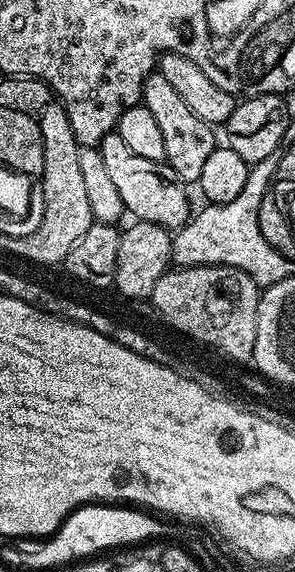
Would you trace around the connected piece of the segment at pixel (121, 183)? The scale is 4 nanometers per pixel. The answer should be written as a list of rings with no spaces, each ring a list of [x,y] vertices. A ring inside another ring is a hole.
[[[116,131],[106,135],[99,146],[109,178],[115,183],[126,210],[139,221],[168,222],[169,213],[181,213],[185,209],[185,189],[179,175],[165,161],[152,161],[135,155],[119,139]]]

